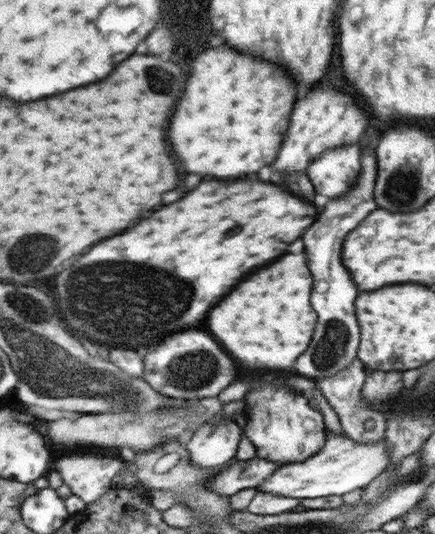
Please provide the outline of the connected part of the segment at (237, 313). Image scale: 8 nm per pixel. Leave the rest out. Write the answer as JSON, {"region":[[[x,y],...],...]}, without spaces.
{"region":[[[303,252],[277,260],[271,266],[243,280],[231,298],[225,296],[209,314],[207,328],[221,338],[221,346],[229,350],[245,370],[289,370],[295,358],[307,348],[315,326],[315,312],[309,306],[311,274],[305,266]]]}

